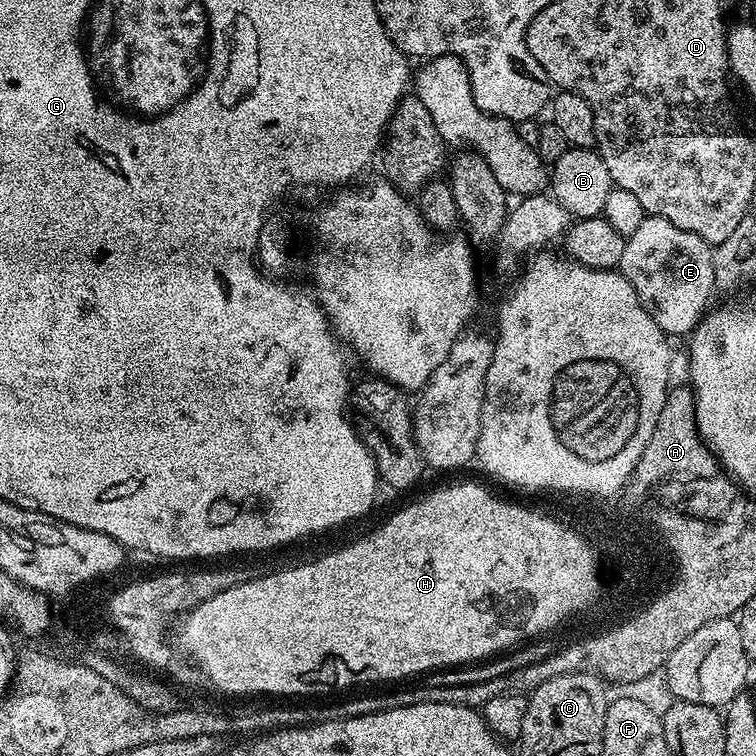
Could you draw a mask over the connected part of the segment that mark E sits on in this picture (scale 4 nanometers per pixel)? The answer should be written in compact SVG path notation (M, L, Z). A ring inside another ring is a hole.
M645 215L642 226L626 237L619 271L634 286L644 309L669 337L687 337L709 311L708 299L718 285L714 274L714 248L698 234L678 230L661 216Z

